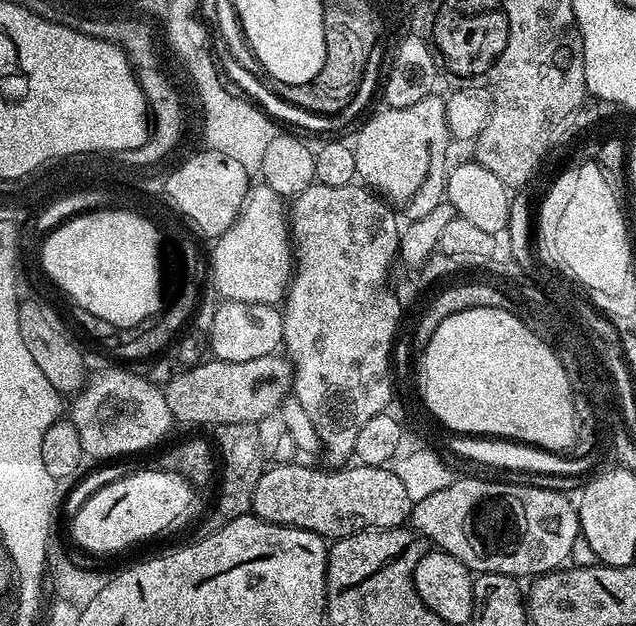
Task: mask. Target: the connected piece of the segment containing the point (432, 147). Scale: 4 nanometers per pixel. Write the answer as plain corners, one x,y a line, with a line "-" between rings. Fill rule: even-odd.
437,95
419,99
411,107
381,107
351,141
357,177
384,199
402,218
414,221
446,200
445,178
451,138
445,102

